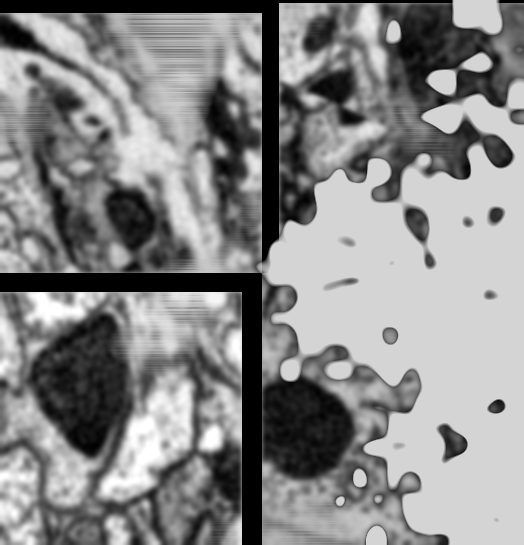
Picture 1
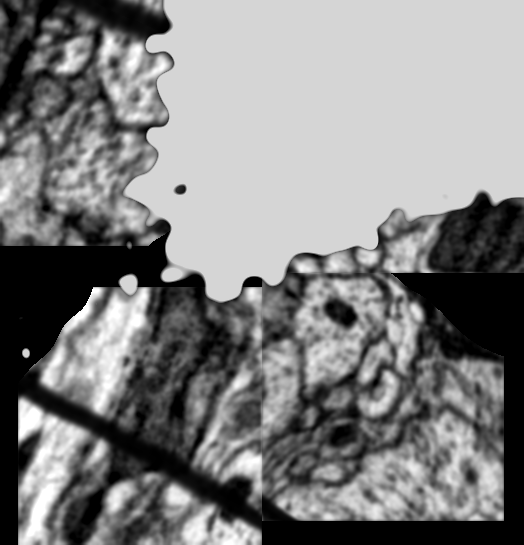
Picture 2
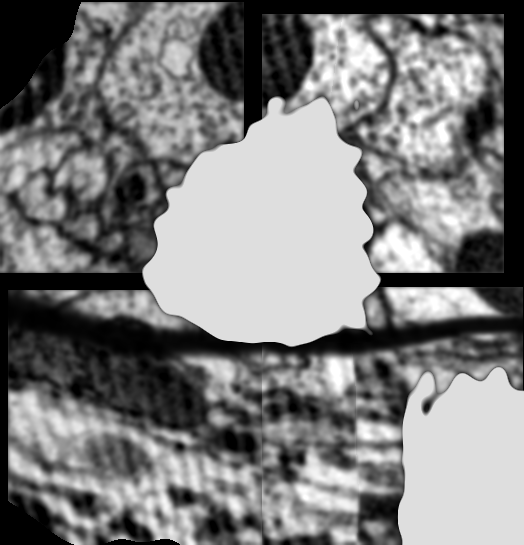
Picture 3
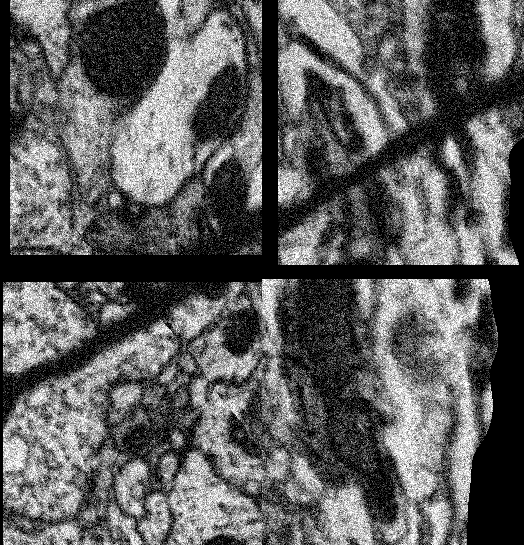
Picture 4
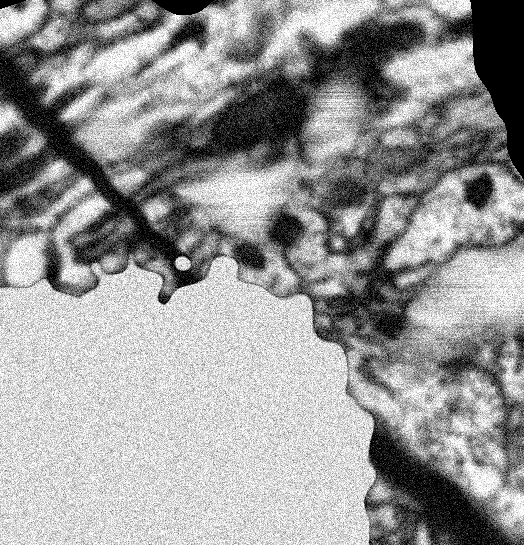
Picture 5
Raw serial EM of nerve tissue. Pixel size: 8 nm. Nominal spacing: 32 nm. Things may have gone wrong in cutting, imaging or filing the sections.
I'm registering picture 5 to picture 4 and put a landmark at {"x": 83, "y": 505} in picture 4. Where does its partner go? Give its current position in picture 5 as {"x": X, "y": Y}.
{"x": 478, "y": 365}

